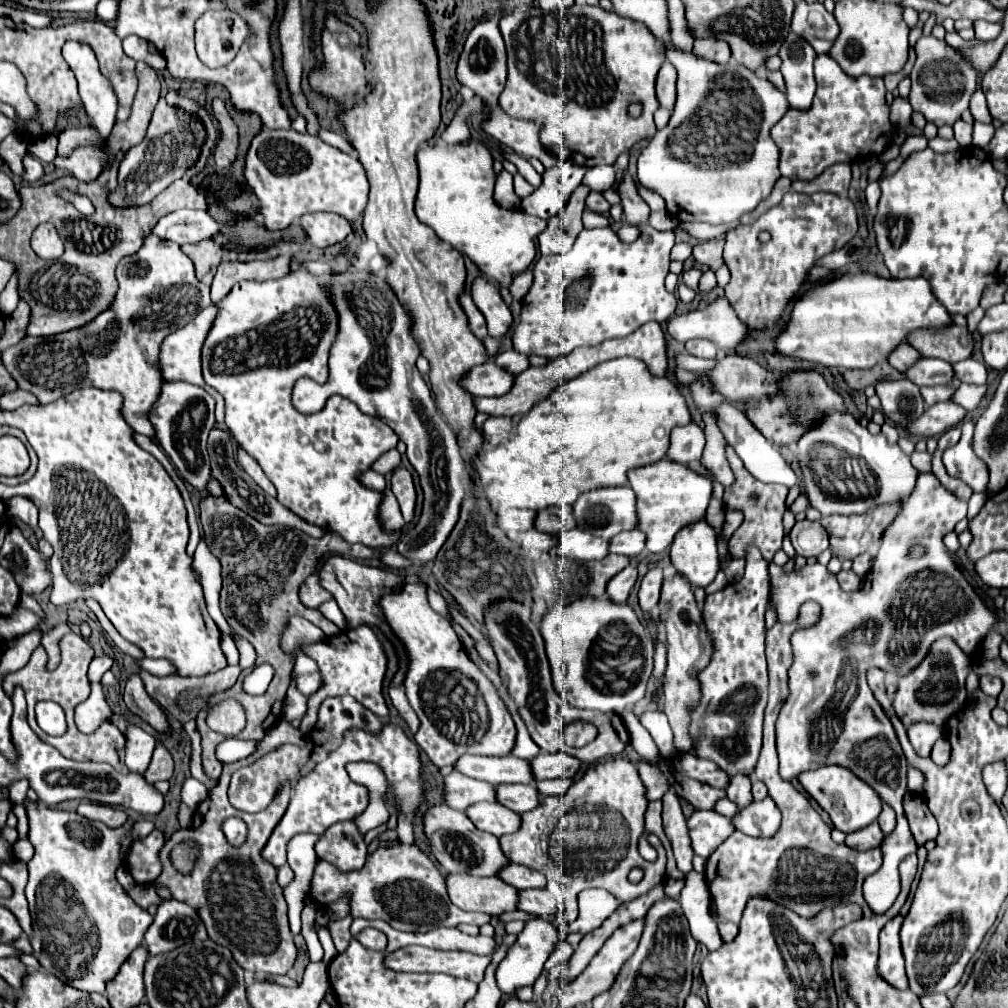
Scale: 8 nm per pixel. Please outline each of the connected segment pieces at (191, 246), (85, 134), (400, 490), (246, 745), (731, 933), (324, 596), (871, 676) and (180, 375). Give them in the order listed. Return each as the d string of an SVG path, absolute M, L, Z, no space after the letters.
M206 239L200 243L186 243L182 245L182 251L192 259L198 281L210 285L216 267L222 263L222 247L218 247L212 239Z
M69 127L58 137L57 155L70 156L74 148L79 145L102 147L104 144L105 139L92 128Z
M398 467L392 473L390 489L392 489L392 493L396 495L396 499L400 503L400 509L402 509L402 515L404 515L406 523L412 523L414 513L416 513L416 487L414 487L412 473L404 467Z
M228 737L226 741L222 741L216 747L216 757L222 765L228 765L228 763L234 763L238 759L248 757L254 751L254 747L256 747L254 741L242 741L236 737Z
M718 921L718 933L720 933L724 943L730 943L738 935L738 925L728 923L728 921Z
M311 574L300 586L299 597L301 602L310 608L317 608L325 601L333 599L319 583L318 574Z
M876 667L874 669L868 669L866 671L866 679L868 679L868 685L870 685L874 697L876 697L884 711L891 711L892 701L888 698L886 687L884 687L884 671L882 669L876 669Z
M210 305L200 311L194 321L176 329L162 341L162 353L158 355L158 365L162 369L164 381L186 381L202 389L208 385L202 379L200 371L200 349L206 339L206 333L212 327L216 307Z

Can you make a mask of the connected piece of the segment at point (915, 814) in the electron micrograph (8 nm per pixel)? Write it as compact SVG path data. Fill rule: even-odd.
M906 793L904 795L904 811L906 819L910 823L912 835L918 845L924 845L928 839L936 839L938 835L938 825L930 809L926 807L926 801L918 793Z

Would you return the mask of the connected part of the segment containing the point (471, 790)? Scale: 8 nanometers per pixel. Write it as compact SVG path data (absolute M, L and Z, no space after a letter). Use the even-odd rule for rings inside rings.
M452 771L444 777L444 803L452 809L466 811L470 805L478 801L496 801L494 799L494 785L488 785L478 779L470 779L462 773Z

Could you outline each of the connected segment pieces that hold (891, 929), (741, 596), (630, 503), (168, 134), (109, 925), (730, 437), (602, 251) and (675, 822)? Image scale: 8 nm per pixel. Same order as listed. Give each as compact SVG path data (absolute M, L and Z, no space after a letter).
M896 915L880 931L878 971L896 989L908 989L908 977L904 973L904 957L902 957L900 935L898 935L900 933L900 925L902 925L902 917Z
M758 549L746 551L746 573L740 581L726 585L722 591L716 591L706 597L704 605L704 623L714 645L714 653L706 669L698 673L700 681L700 703L696 709L690 709L690 737L694 737L694 749L690 755L708 759L716 763L728 777L734 773L754 773L758 753L762 747L762 719L768 699L768 673L766 673L766 625L764 611L770 597L770 573L768 561L758 553Z
M628 485L610 487L610 489L590 489L590 493L582 493L582 497L578 497L578 501L572 505L576 527L586 533L594 533L594 537L610 541L614 535L622 531L632 531L636 527L634 501L636 501L634 491Z
M160 97L158 105L154 109L150 127L148 127L148 135L138 145L142 149L126 153L126 157L120 165L118 187L108 193L110 205L132 207L132 205L144 205L144 203L150 203L152 199L156 199L156 195L160 195L170 183L180 179L190 165L194 165L204 137L206 137L204 127L194 117L188 117L180 109L168 107L164 97Z
M36 803L36 805L28 805L28 819L30 819L30 833L28 833L28 839L30 843L34 845L34 857L28 861L28 873L30 873L30 879L28 879L28 885L26 885L26 899L30 903L30 915L32 915L32 929L34 929L34 937L30 937L30 945L32 945L32 951L34 951L34 957L40 961L40 965L58 977L58 973L62 973L62 979L80 989L80 991L90 991L90 993L104 993L106 989L106 983L112 981L112 977L118 973L118 969L122 967L122 963L128 959L128 955L142 943L144 939L144 933L146 929L150 927L152 923L152 915L144 909L140 909L128 895L126 891L122 889L122 885L118 883L116 879L116 869L120 867L120 851L122 851L122 839L130 837L132 835L132 827L134 823L132 821L126 821L122 827L118 829L112 829L100 821L90 821L78 813L70 813L70 811L60 811L60 809L50 809L42 803Z
M724 401L722 405L718 405L718 409L714 409L714 415L718 419L718 427L722 429L722 435L734 447L734 451L742 459L744 467L758 481L762 481L762 483L780 483L780 485L786 485L786 487L794 487L796 485L796 475L788 467L788 463L784 461L784 457L780 455L780 451L746 419L746 415L738 407L734 407L734 405L730 405L730 403Z
M604 227L582 229L574 249L566 255L540 257L534 265L534 283L522 299L522 321L512 337L514 351L522 355L542 355L546 359L556 359L576 347L592 347L606 339L628 337L648 321L664 323L668 317L672 317L678 305L674 293L664 289L672 245L674 231L656 231L652 227L644 227L634 243L622 243L610 227Z
M670 787L670 791L662 797L664 809L662 809L662 819L664 819L664 833L672 843L672 851L678 863L678 869L682 873L692 871L692 849L690 849L690 839L686 831L686 817L682 815L676 791Z

